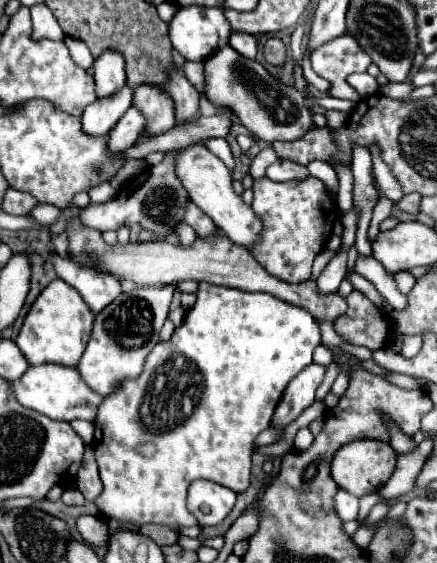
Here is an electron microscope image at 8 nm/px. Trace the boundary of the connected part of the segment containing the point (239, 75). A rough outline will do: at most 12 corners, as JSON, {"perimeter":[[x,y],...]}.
{"perimeter":[[229,45],[205,61],[205,95],[255,137],[315,127],[293,85]]}

